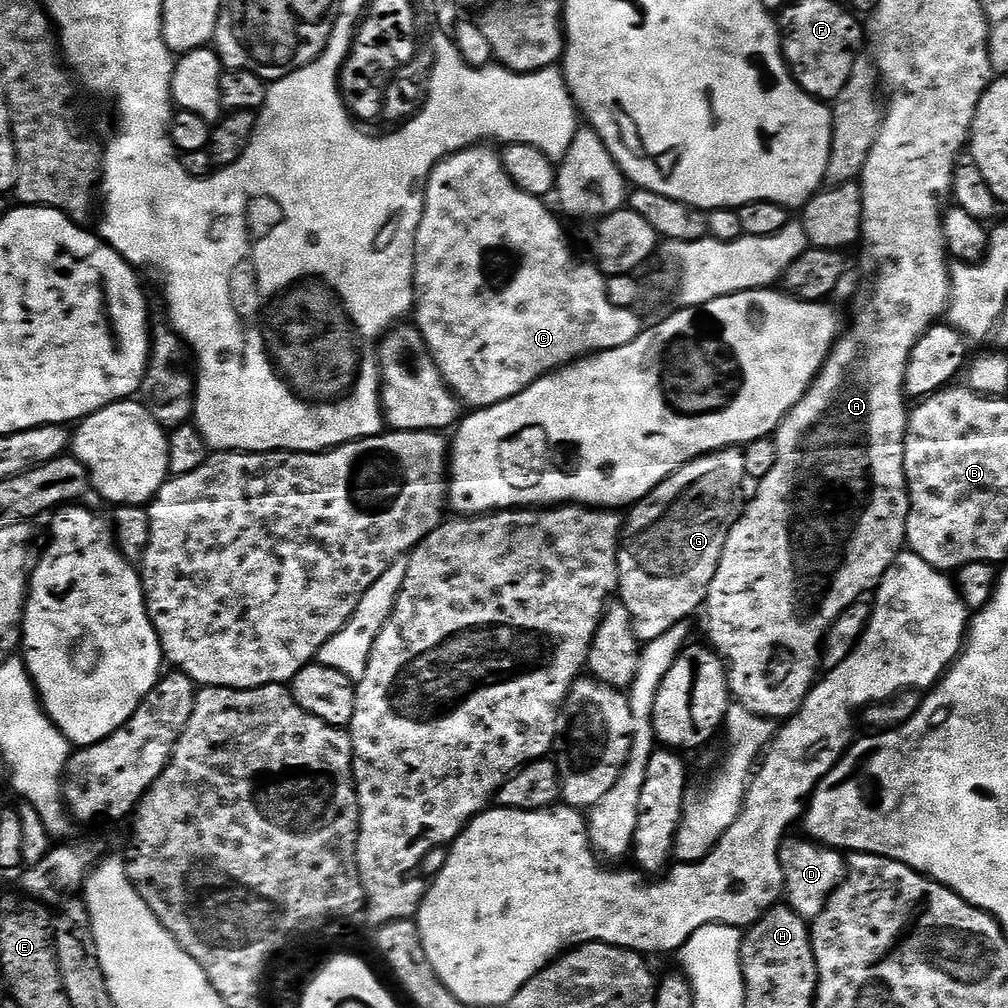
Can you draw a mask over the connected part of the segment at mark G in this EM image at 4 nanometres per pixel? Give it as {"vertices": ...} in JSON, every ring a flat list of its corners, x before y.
{"vertices":[[724,448,708,456,699,456,666,478,646,498,627,509,624,531,620,533,618,550,619,603,630,610,630,622,641,645,654,638,662,638,666,630,685,623,696,611,705,607,710,582,718,574,718,562,726,546,726,538,734,522,744,510,742,482,744,481,744,454,740,448]]}

